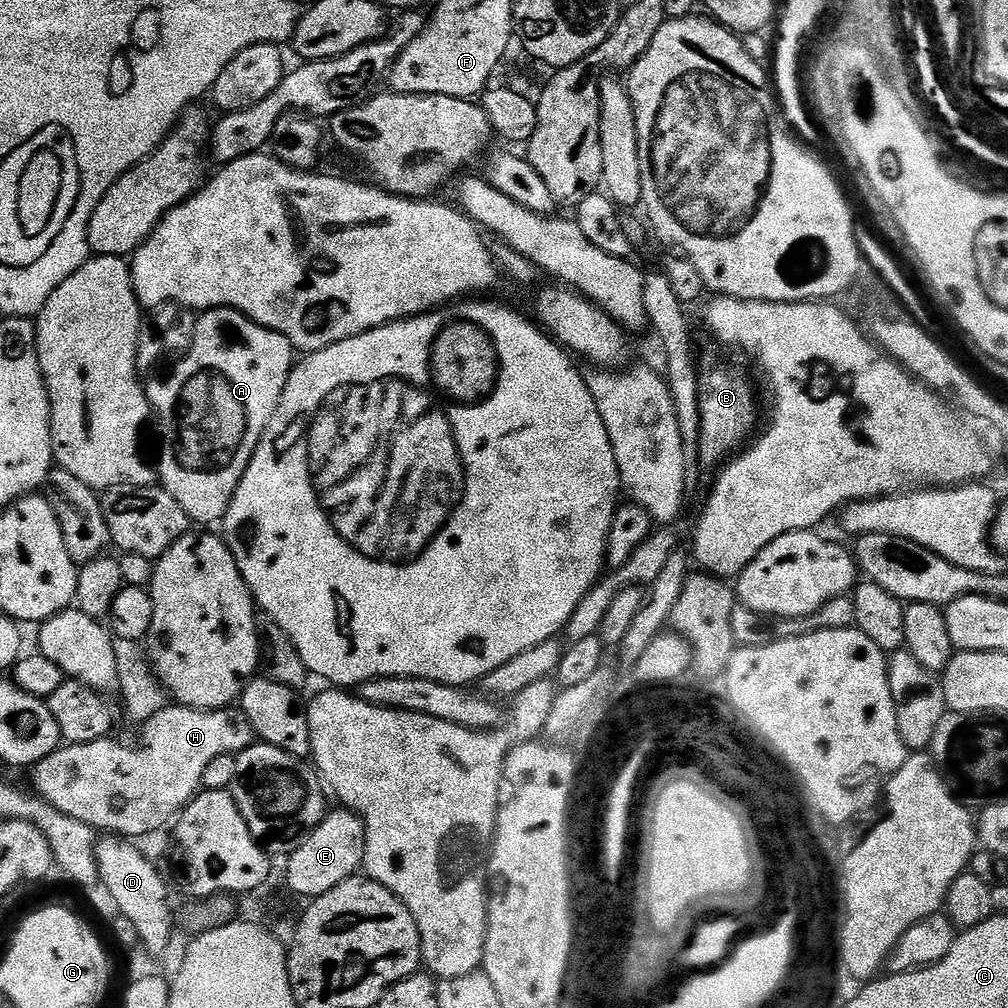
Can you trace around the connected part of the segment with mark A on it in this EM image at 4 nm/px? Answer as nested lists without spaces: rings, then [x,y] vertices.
[[[93,255],[78,271],[70,274],[70,278],[66,278],[66,282],[62,282],[62,286],[58,286],[58,290],[54,290],[54,294],[50,294],[46,306],[40,311],[40,315],[35,317],[38,362],[40,363],[40,373],[44,379],[44,385],[48,391],[48,401],[52,411],[52,455],[55,463],[70,474],[74,474],[74,478],[86,482],[86,486],[97,490],[107,490],[109,488],[117,488],[118,486],[146,488],[155,485],[157,480],[155,474],[152,473],[151,466],[144,464],[143,458],[140,457],[140,427],[143,426],[144,419],[148,416],[149,400],[151,406],[156,408],[157,418],[160,419],[159,483],[172,495],[174,502],[178,502],[178,506],[182,506],[182,510],[186,510],[189,521],[196,523],[197,520],[200,524],[212,524],[215,520],[216,523],[223,521],[224,515],[228,512],[230,502],[238,490],[240,479],[246,474],[254,450],[260,447],[260,439],[270,422],[270,418],[274,414],[274,410],[278,406],[278,402],[282,398],[282,390],[286,390],[286,382],[290,378],[294,367],[294,359],[292,360],[294,349],[292,343],[282,334],[278,334],[266,326],[258,326],[258,322],[246,318],[238,310],[233,308],[209,308],[197,315],[192,345],[190,345],[187,352],[179,357],[180,365],[173,370],[172,376],[152,381],[148,386],[147,396],[144,393],[143,386],[140,385],[142,376],[136,367],[141,319],[142,309],[138,298],[134,294],[134,282],[132,281],[132,270],[129,261],[122,256],[98,255]]]

